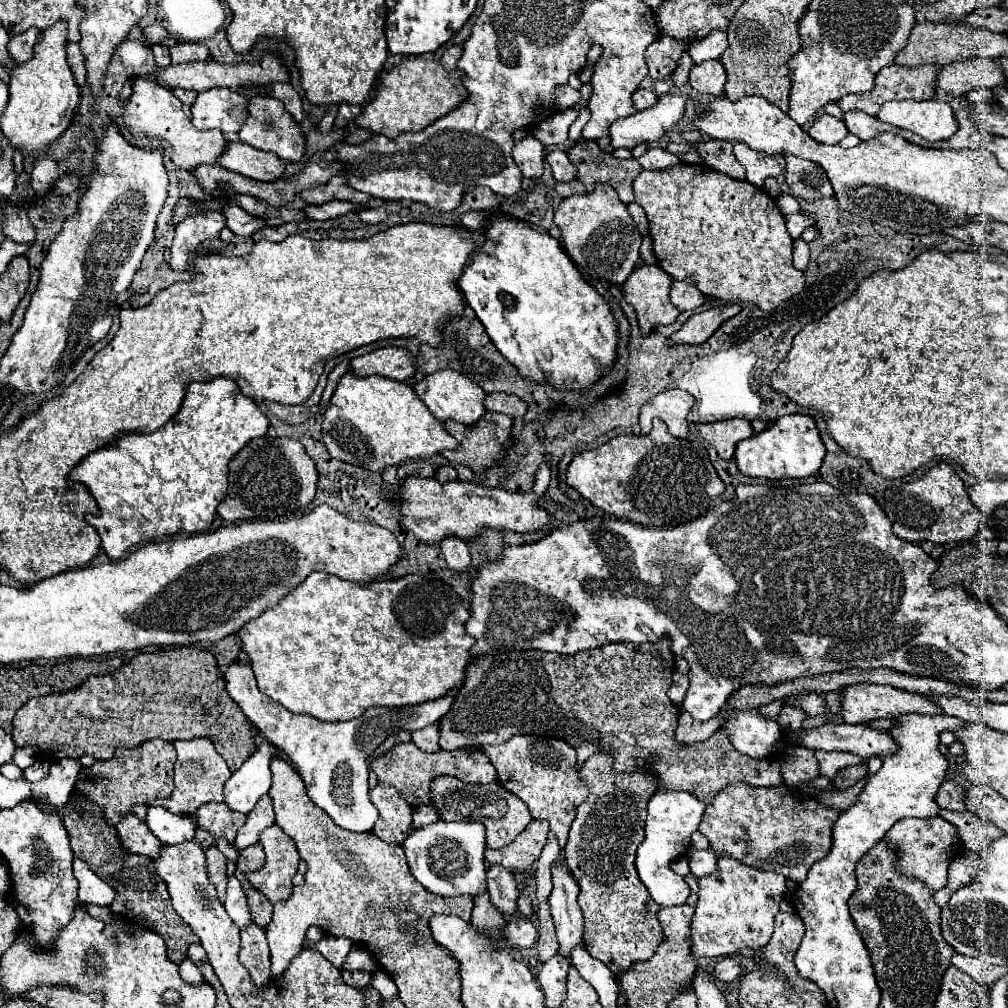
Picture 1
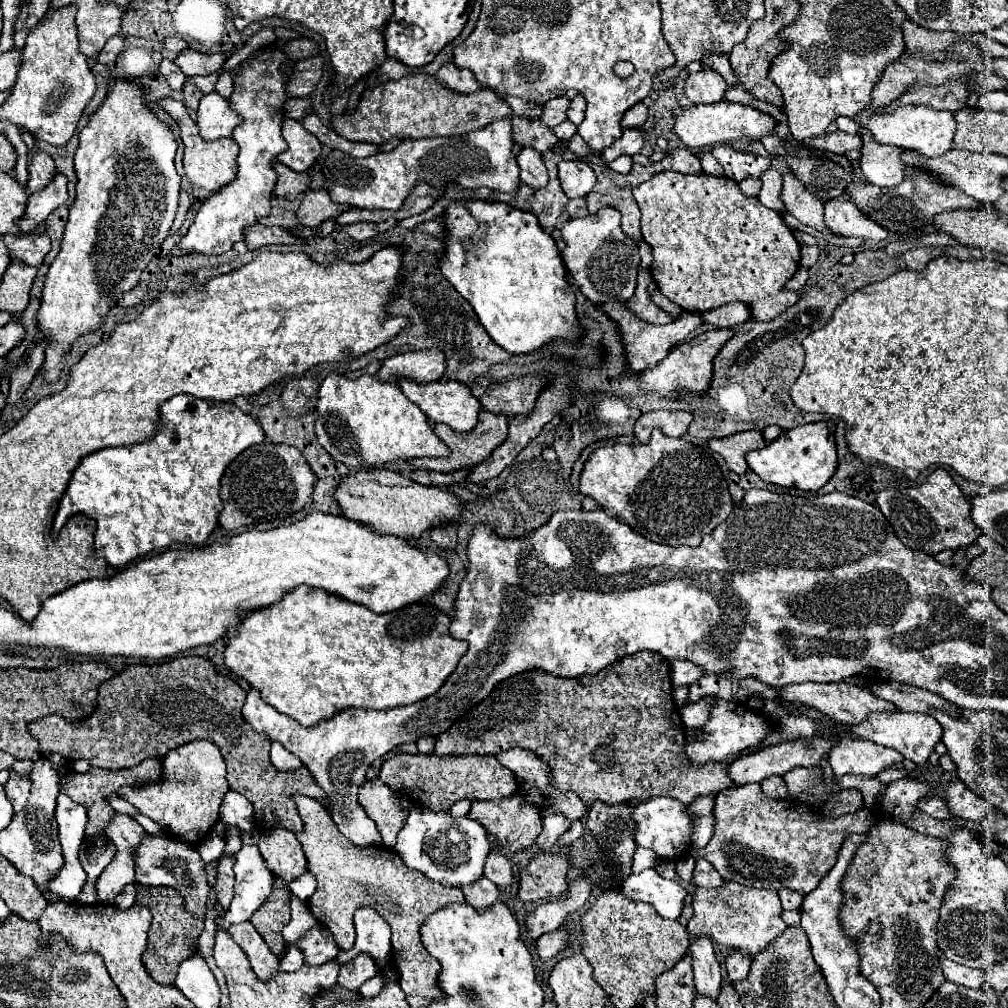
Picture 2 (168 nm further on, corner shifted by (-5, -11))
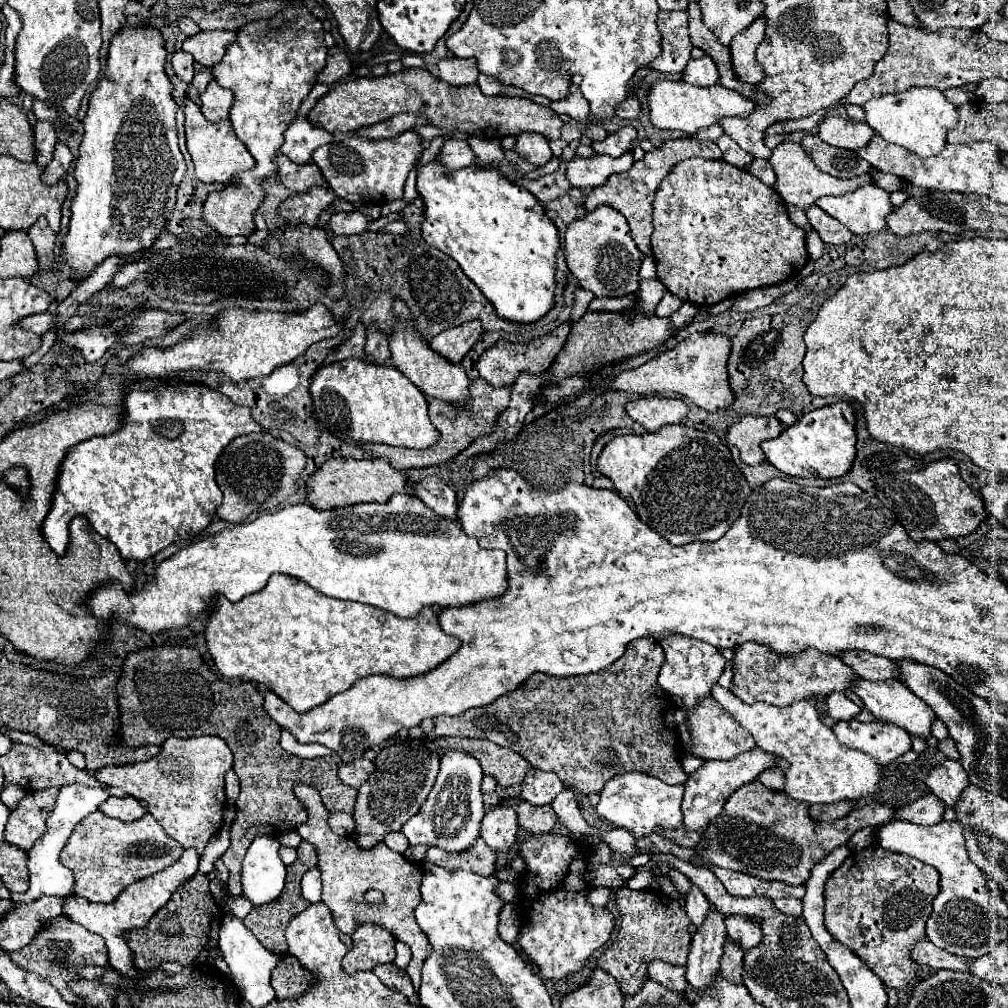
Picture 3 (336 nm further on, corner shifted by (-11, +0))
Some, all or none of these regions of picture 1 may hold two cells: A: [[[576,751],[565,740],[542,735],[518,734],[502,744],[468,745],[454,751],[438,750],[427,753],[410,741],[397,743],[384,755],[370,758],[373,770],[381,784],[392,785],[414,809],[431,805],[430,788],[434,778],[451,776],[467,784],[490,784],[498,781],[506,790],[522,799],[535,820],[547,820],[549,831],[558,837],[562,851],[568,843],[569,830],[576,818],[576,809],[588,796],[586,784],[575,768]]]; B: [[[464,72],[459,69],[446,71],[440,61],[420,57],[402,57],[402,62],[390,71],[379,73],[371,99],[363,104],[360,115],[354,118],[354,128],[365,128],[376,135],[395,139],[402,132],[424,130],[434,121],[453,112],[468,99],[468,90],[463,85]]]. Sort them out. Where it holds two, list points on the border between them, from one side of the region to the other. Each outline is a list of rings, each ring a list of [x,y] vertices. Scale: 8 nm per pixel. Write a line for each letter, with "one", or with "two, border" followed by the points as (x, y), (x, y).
A: two, border (481, 746), (481, 749), (495, 769), (497, 780)
B: one

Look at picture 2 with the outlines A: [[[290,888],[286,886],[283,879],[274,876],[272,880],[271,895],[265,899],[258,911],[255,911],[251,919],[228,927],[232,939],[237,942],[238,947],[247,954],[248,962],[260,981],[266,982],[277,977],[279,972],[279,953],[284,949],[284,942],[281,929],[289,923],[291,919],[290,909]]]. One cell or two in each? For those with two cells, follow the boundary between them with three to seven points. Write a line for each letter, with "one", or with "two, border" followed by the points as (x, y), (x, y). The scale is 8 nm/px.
A: two, border (247, 920), (266, 945), (277, 955)

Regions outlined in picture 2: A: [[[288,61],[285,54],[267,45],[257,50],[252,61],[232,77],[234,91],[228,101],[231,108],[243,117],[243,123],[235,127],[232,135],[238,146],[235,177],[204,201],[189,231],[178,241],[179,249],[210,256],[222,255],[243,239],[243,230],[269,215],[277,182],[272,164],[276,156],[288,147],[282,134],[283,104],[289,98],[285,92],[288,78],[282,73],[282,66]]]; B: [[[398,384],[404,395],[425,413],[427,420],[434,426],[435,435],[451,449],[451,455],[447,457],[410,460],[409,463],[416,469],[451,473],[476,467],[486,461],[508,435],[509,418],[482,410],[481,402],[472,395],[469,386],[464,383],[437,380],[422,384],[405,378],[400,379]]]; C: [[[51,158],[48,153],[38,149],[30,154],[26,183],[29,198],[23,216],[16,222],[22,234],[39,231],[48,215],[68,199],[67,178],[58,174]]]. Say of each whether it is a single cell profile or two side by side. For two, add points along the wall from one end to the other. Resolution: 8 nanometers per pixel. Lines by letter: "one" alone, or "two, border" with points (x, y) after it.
A: one
B: two, border (481, 409), (476, 425), (470, 430), (458, 432), (448, 424), (433, 425)
C: two, border (57, 174), (47, 186), (29, 193)

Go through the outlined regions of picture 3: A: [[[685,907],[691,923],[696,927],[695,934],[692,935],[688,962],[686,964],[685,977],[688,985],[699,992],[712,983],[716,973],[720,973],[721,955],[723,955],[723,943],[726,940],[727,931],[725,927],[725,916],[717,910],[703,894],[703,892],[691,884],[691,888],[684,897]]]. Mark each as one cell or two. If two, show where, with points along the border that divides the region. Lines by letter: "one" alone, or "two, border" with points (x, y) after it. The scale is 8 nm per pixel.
A: two, border (711, 904), (703, 921), (696, 927)

